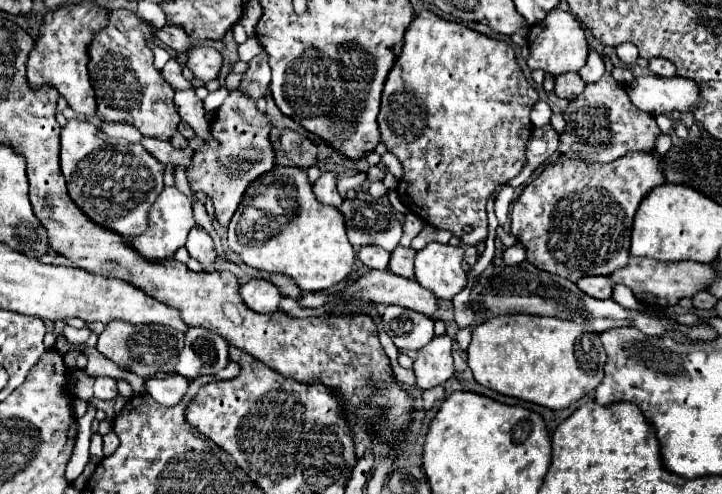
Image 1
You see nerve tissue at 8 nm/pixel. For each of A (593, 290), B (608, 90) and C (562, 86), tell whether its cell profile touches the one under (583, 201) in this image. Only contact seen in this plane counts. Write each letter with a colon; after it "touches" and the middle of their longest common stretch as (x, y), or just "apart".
A: touches (592, 275)
B: touches (606, 162)
C: apart

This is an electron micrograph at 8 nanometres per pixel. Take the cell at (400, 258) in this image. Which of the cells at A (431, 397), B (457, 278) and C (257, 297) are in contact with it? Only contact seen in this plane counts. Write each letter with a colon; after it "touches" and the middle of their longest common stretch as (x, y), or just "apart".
A: apart
B: touches (414, 265)
C: apart

